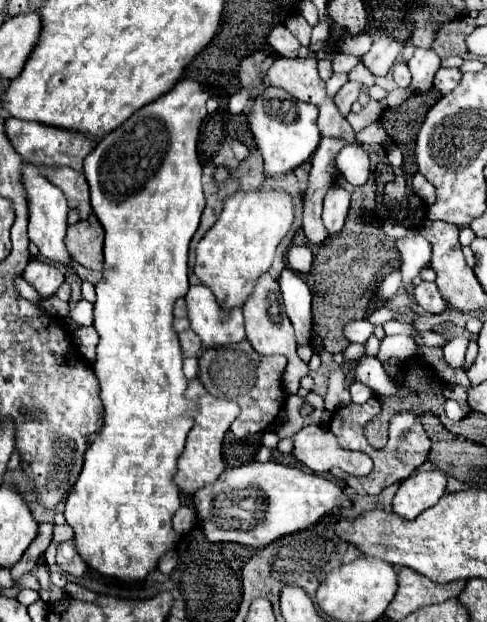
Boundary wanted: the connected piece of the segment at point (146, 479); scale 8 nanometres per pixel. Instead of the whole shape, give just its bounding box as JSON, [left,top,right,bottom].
[64,78,208,580]

